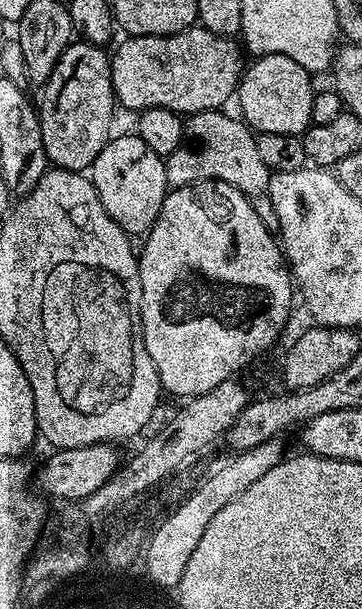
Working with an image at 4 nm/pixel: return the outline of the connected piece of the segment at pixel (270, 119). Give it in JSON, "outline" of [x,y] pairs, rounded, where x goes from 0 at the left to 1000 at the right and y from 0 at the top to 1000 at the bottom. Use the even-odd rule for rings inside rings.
{"outline":[[[776,89],[696,97],[669,120],[655,146],[655,166],[669,195],[707,218],[809,220],[823,223],[862,209],[859,182],[873,146],[859,144],[862,120],[848,118],[807,95]]]}

